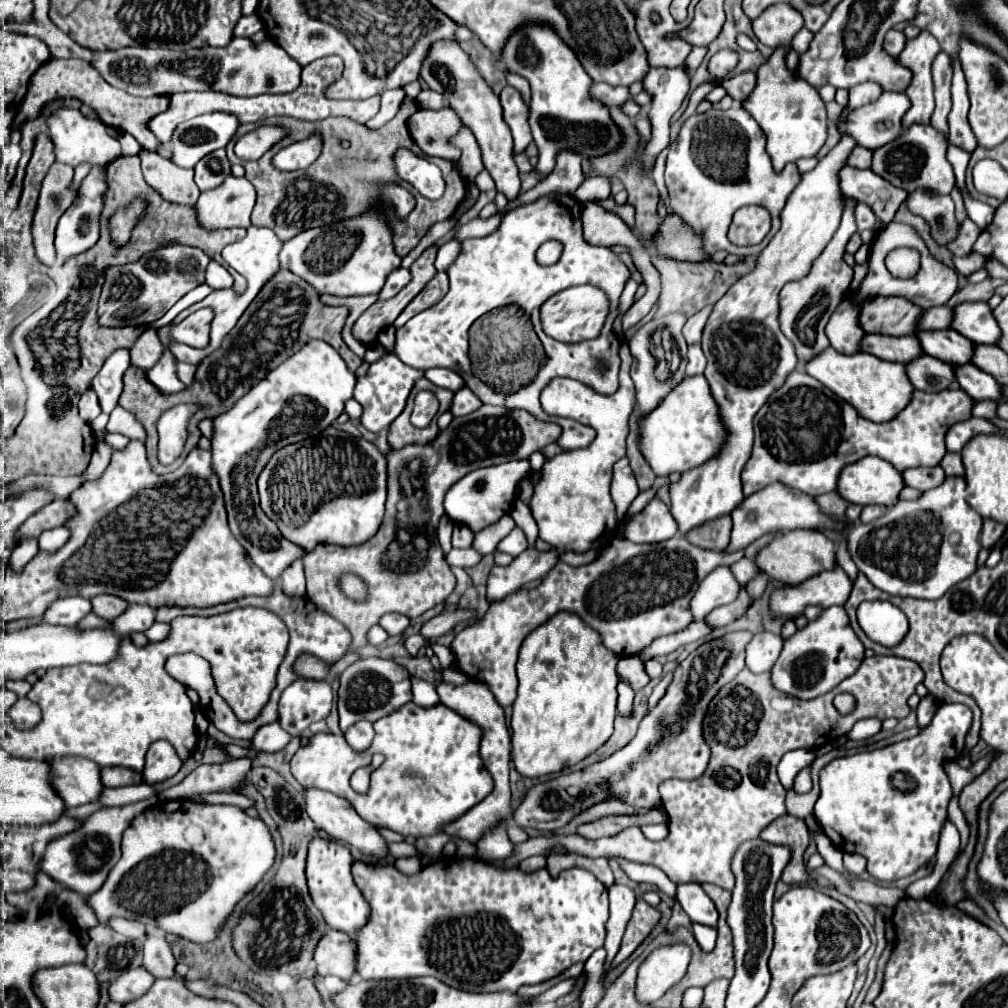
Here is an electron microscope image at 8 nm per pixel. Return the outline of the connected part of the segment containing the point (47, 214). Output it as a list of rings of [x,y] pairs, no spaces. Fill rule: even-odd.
[[[54,162],[42,182],[38,208],[32,222],[32,238],[40,262],[54,262],[56,224],[78,196],[78,190],[72,190],[72,176],[72,166]]]

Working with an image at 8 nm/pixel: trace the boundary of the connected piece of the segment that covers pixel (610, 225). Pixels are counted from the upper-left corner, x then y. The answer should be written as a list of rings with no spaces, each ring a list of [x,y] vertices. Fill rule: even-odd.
[[[584,202],[584,206],[582,206],[582,222],[584,222],[584,240],[586,240],[588,244],[592,244],[592,246],[616,246],[616,244],[626,246],[626,248],[630,250],[630,258],[632,258],[636,270],[642,274],[642,280],[644,280],[644,284],[646,284],[646,294],[644,294],[640,300],[636,300],[636,302],[628,308],[628,312],[622,316],[622,332],[624,332],[624,330],[636,326],[636,324],[650,312],[650,308],[656,304],[656,300],[658,300],[658,296],[660,296],[660,274],[658,274],[658,270],[654,268],[654,264],[652,264],[652,260],[650,260],[650,254],[648,254],[648,250],[644,248],[644,244],[640,242],[640,238],[622,222],[622,218],[620,218],[618,214],[604,210],[604,208],[598,206],[596,202]]]

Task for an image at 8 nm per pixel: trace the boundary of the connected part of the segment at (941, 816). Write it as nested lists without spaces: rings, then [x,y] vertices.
[[[940,704],[932,722],[926,728],[920,728],[918,736],[890,744],[880,750],[832,760],[820,772],[820,798],[814,806],[814,818],[820,824],[822,832],[832,840],[838,850],[862,854],[867,860],[868,874],[878,880],[896,882],[914,874],[936,854],[934,826],[942,830],[942,824],[948,816],[946,808],[952,798],[952,788],[948,782],[948,774],[944,772],[944,764],[958,760],[964,750],[964,736],[970,726],[972,710],[968,706]]]

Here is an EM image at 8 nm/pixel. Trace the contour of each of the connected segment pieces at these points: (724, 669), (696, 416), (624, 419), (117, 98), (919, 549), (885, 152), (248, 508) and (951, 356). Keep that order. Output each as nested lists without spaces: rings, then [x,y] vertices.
[[[748,630],[728,632],[722,638],[710,640],[690,652],[690,656],[676,666],[666,694],[656,704],[656,708],[644,716],[638,734],[630,744],[612,756],[586,766],[584,770],[560,774],[548,782],[532,786],[526,792],[522,804],[512,812],[512,822],[520,828],[554,832],[568,824],[578,812],[608,798],[610,794],[626,798],[628,804],[652,810],[660,800],[660,782],[668,778],[698,778],[698,774],[704,774],[710,758],[708,744],[702,738],[706,706],[716,690],[736,678],[736,674],[744,668],[744,650],[750,638],[752,634]]]
[[[702,374],[684,376],[684,380],[672,388],[652,412],[638,420],[638,432],[640,452],[644,454],[654,474],[682,474],[692,466],[700,466],[720,450],[720,444],[726,436],[724,424],[718,418],[718,406]]]
[[[624,344],[619,350],[621,365],[619,371],[619,388],[612,396],[602,396],[596,394],[594,390],[588,390],[588,386],[580,382],[572,382],[570,378],[554,378],[544,390],[542,390],[542,408],[552,414],[552,416],[566,417],[576,420],[582,424],[590,424],[596,430],[596,438],[588,448],[582,450],[572,450],[572,452],[560,452],[554,458],[546,460],[544,466],[540,468],[538,482],[534,486],[534,496],[529,501],[532,516],[538,524],[538,536],[548,542],[550,546],[564,544],[572,548],[574,552],[586,552],[590,548],[604,548],[614,536],[614,528],[617,528],[616,506],[610,496],[610,480],[612,480],[612,464],[626,454],[626,436],[628,436],[628,418],[632,410],[636,408],[636,392],[634,392],[634,382],[630,376],[632,356],[628,346]]]
[[[48,60],[44,66],[40,66],[40,70],[36,70],[36,74],[32,76],[32,82],[28,86],[28,94],[24,96],[24,102],[20,106],[20,112],[18,112],[18,124],[24,124],[24,122],[30,122],[34,118],[40,116],[42,108],[52,102],[52,100],[66,100],[66,98],[74,98],[74,100],[80,100],[82,104],[94,108],[100,116],[100,120],[106,124],[106,126],[112,126],[114,130],[120,130],[120,132],[128,132],[132,134],[138,144],[144,148],[144,150],[150,150],[150,152],[158,152],[158,138],[150,132],[148,126],[142,126],[142,123],[147,123],[156,115],[164,110],[168,110],[169,96],[151,96],[151,97],[138,97],[130,96],[126,94],[124,90],[118,90],[118,88],[112,88],[108,82],[104,82],[104,78],[100,76],[100,72],[84,62],[84,60]]]
[[[946,476],[940,486],[922,492],[918,500],[900,500],[882,518],[846,528],[844,536],[858,570],[892,596],[924,600],[938,600],[948,588],[972,576],[982,548],[982,518],[968,506],[964,488],[962,476]]]
[[[914,124],[910,130],[906,130],[900,138],[876,148],[872,152],[872,166],[870,170],[874,174],[880,174],[884,180],[892,182],[892,186],[906,190],[908,194],[922,188],[930,194],[950,194],[954,188],[954,174],[952,166],[946,160],[946,146],[948,140],[938,130],[932,130],[932,126]]]
[[[310,340],[306,342],[296,354],[286,358],[278,368],[270,370],[266,378],[262,378],[256,386],[250,388],[248,394],[244,394],[230,410],[216,416],[212,420],[212,470],[220,480],[220,488],[224,492],[226,510],[228,510],[228,524],[234,534],[234,538],[246,548],[248,556],[254,560],[254,564],[272,580],[280,578],[280,574],[300,556],[304,556],[304,550],[296,544],[282,538],[278,526],[262,512],[260,508],[260,496],[258,496],[258,476],[272,458],[272,454],[288,444],[300,442],[310,438],[312,434],[322,432],[328,428],[344,410],[344,402],[352,398],[352,390],[356,384],[354,372],[348,370],[340,354],[322,340]]]
[[[916,330],[924,354],[948,364],[966,364],[972,358],[972,342],[954,330]]]

